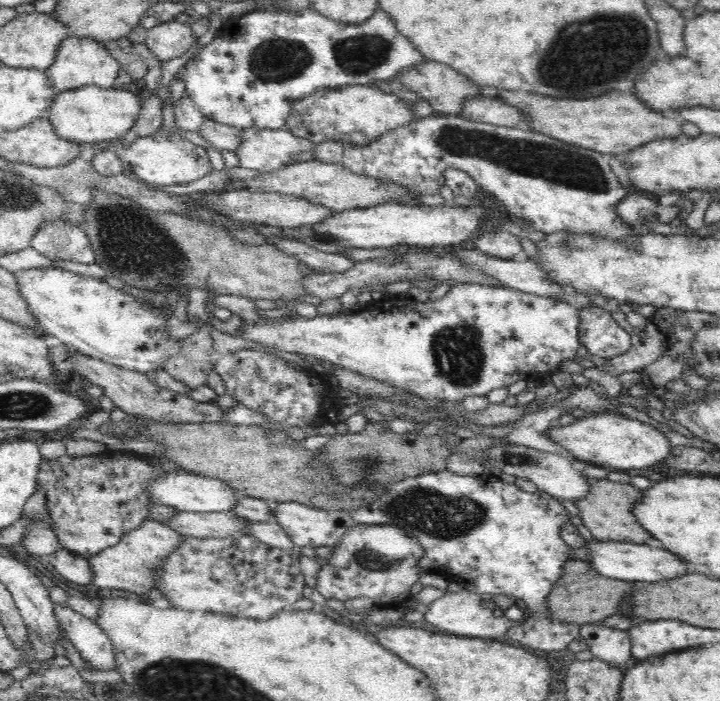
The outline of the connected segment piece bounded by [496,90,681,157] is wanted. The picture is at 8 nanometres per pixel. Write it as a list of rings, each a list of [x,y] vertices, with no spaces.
[[[502,90],[497,97],[500,101],[514,107],[526,130],[554,138],[555,140],[594,150],[604,156],[622,156],[655,139],[678,137],[681,134],[679,118],[664,118],[662,115],[642,106],[632,94],[604,94],[596,100],[562,100]]]

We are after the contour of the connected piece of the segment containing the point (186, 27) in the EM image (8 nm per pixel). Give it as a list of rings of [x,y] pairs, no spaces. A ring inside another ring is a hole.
[[[175,20],[162,22],[147,30],[145,40],[148,48],[162,61],[181,56],[195,42],[196,38],[191,22],[182,24]]]

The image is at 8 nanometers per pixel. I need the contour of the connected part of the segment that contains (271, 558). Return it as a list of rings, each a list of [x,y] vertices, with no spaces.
[[[254,535],[215,539],[188,537],[182,548],[169,558],[165,566],[165,576],[161,578],[159,589],[171,602],[170,606],[188,611],[213,611],[232,614],[240,619],[254,621],[270,620],[282,610],[292,610],[292,605],[304,598],[306,580],[300,568],[298,554],[268,546]]]

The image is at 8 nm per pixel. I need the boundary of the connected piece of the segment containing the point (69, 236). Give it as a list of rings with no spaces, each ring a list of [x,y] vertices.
[[[46,225],[33,240],[32,247],[54,263],[62,260],[78,264],[98,264],[87,233],[70,225]]]

